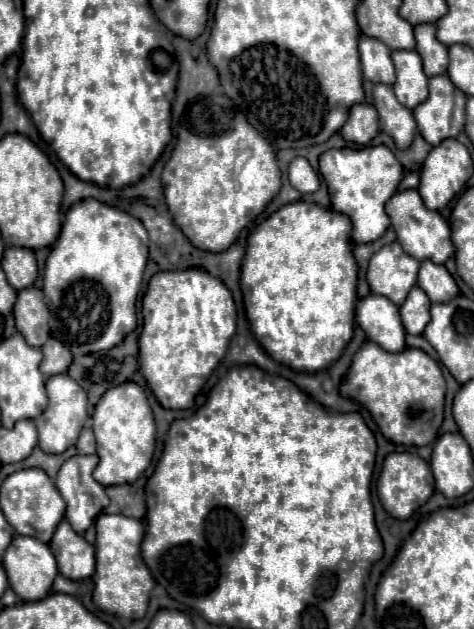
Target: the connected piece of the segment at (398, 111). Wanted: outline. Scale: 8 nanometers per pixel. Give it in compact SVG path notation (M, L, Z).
M376 84L372 94L374 94L374 108L378 110L380 116L380 130L390 134L400 150L406 150L412 144L416 132L412 110L404 108L396 100L392 86Z

